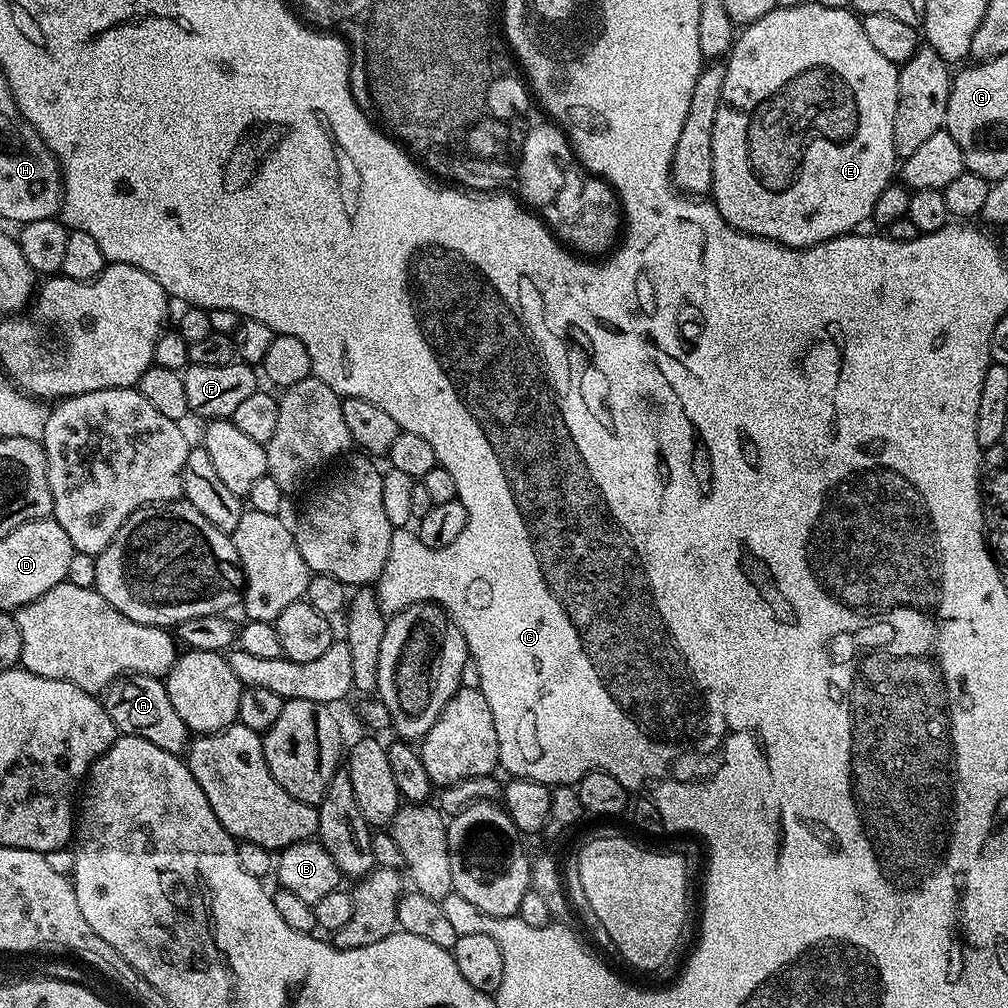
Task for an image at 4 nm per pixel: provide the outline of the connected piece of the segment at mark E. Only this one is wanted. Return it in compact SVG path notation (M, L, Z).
M805 2L802 6L790 6L789 8L773 8L762 18L755 20L753 24L747 25L737 35L731 52L726 57L726 78L722 86L722 106L718 106L718 118L714 118L714 174L712 175L712 190L710 193L711 203L726 218L730 226L734 226L739 232L745 232L751 236L761 236L767 240L773 240L779 244L784 244L787 248L809 248L815 244L821 244L827 240L833 240L839 236L846 236L857 231L856 228L865 219L871 217L874 210L874 202L878 202L878 194L886 190L889 184L893 183L894 173L898 168L898 157L894 150L894 114L898 106L898 78L900 73L897 65L890 62L890 58L882 58L878 50L870 43L870 38L866 38L863 19L855 11L848 8L831 8L830 6L818 6L815 2Z

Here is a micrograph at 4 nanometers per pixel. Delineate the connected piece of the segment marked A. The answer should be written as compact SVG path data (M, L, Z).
M146 674L121 676L103 693L102 703L110 714L117 733L126 736L141 736L146 738L146 742L154 742L154 746L158 746L175 756L183 757L187 753L190 743L190 730L186 726L186 722L182 722L182 718L178 718L178 713L174 711L174 706L170 703L170 694L161 677L147 676Z

